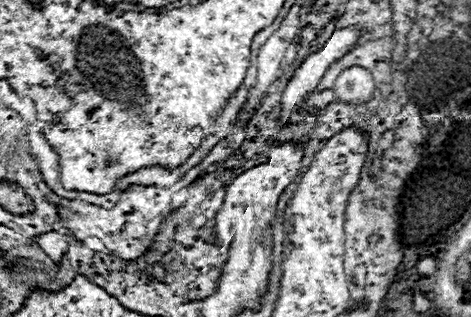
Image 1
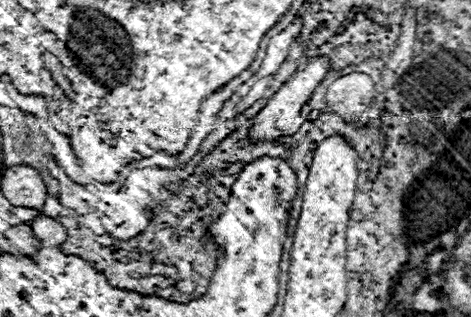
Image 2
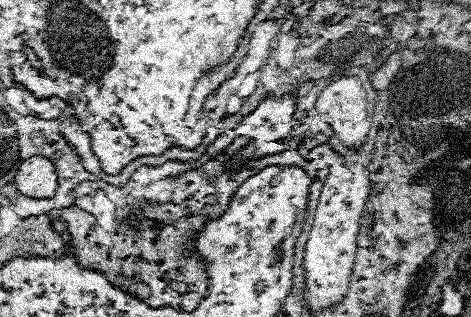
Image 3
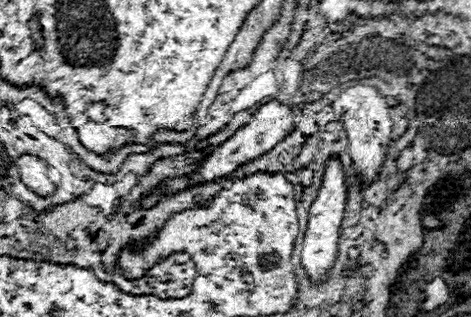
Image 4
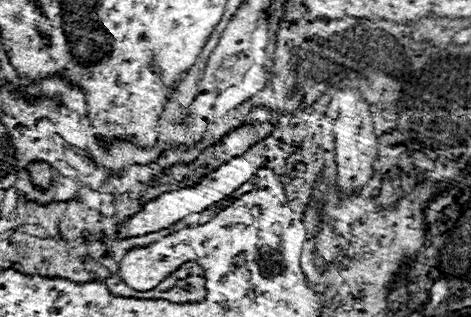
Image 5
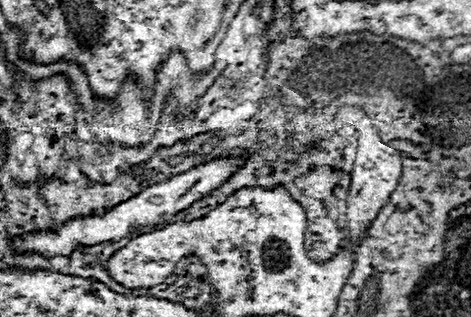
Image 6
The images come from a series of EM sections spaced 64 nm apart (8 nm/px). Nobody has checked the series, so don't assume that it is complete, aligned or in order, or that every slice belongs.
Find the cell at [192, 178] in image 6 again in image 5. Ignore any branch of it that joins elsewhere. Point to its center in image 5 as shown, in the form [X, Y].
[165, 212]

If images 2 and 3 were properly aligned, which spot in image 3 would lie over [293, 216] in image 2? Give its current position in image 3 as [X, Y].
[305, 210]

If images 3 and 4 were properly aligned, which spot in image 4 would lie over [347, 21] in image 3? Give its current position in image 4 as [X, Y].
[359, 29]

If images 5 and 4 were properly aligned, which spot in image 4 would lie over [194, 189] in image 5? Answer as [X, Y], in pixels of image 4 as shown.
[185, 169]

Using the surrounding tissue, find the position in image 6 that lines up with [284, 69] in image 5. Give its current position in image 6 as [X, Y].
[282, 75]

